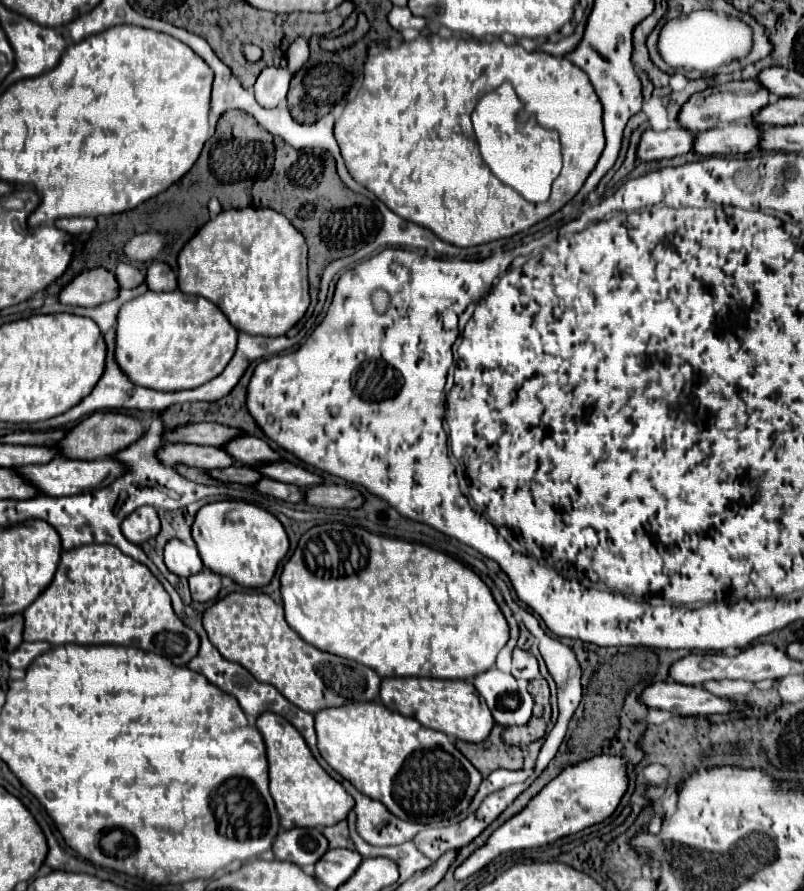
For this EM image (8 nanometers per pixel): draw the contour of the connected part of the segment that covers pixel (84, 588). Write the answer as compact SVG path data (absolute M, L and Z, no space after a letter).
M92 544L92 546L80 546L62 552L52 584L24 610L24 640L30 642L44 640L54 646L70 644L70 642L138 646L146 652L166 656L178 666L186 666L188 660L198 654L198 646L200 646L198 634L188 626L184 626L182 620L174 614L170 596L156 580L156 576L144 564L130 560L130 556L122 554L112 544Z

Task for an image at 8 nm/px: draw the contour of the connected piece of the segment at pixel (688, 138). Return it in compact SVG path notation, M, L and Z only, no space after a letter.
M678 126L668 128L664 132L646 130L640 138L640 144L636 150L636 160L650 162L650 160L682 156L692 150L692 140L694 140L694 136L686 130L680 130Z

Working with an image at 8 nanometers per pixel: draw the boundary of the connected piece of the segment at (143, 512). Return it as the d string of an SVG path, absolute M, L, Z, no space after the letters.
M140 506L122 522L122 534L132 544L142 544L160 532L160 520L152 506Z

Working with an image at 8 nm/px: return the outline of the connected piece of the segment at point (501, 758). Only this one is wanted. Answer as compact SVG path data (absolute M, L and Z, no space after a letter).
M492 732L488 740L476 744L468 744L462 740L454 740L454 746L482 772L482 776L490 776L498 768L520 768L520 750L516 746L506 746L498 740L500 732Z

